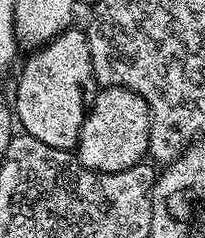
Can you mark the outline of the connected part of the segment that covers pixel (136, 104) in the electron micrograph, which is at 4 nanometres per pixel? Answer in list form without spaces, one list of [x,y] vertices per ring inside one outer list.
[[[119,85],[99,88],[86,110],[76,156],[83,165],[98,173],[124,171],[139,164],[147,156],[150,122],[150,105],[139,93]]]

